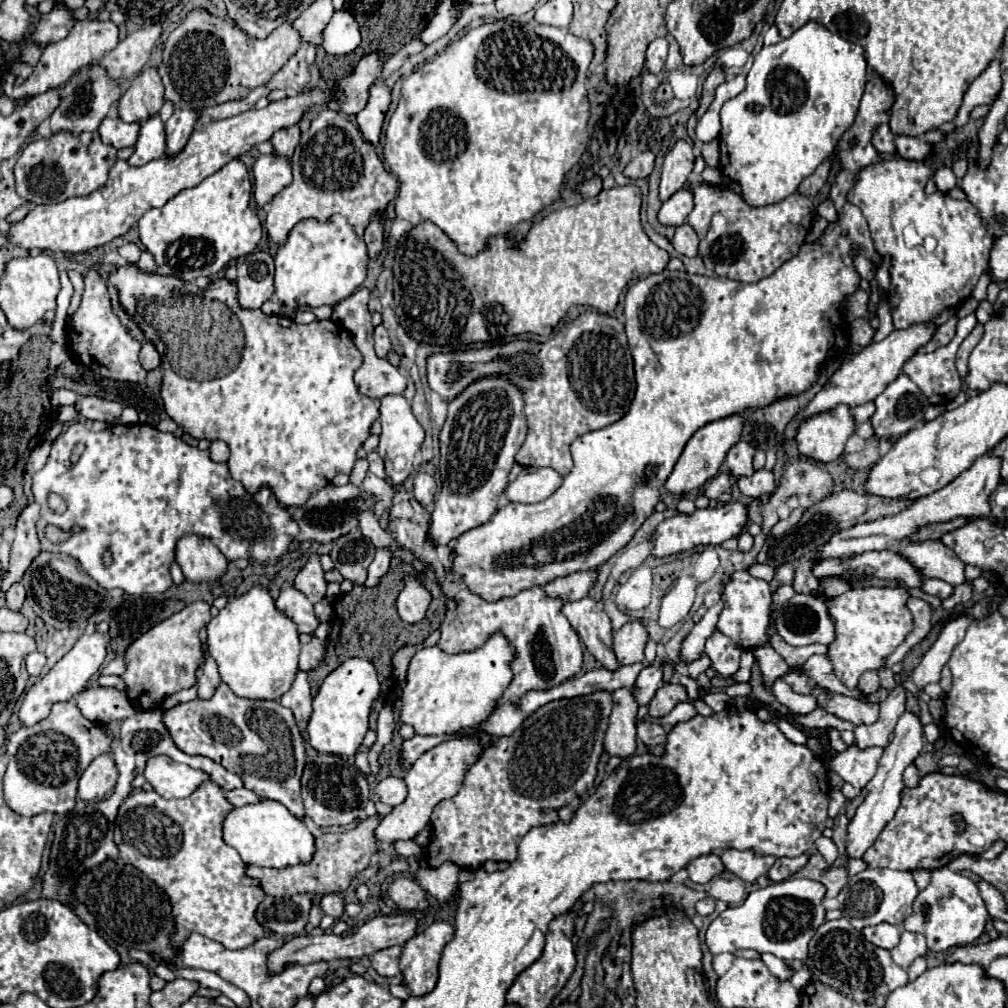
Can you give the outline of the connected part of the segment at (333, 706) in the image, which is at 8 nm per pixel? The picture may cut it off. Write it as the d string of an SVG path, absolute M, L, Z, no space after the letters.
M349 658L337 670L333 670L321 684L317 696L313 698L313 714L307 722L309 744L317 752L355 756L367 730L371 704L379 696L377 670L369 660Z

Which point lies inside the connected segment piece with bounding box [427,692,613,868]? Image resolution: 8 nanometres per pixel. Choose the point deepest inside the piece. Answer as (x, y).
(519, 781)

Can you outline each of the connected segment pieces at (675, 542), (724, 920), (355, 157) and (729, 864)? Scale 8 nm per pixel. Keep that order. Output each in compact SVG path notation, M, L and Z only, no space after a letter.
M727 502L719 504L717 508L705 508L705 510L695 510L693 514L675 514L671 518L665 518L657 528L651 538L651 556L665 558L673 554L681 554L693 548L701 546L717 546L733 536L739 536L745 524L749 522L747 518L747 506L741 502Z
M787 878L783 882L773 882L767 888L751 892L739 908L727 908L725 912L721 912L709 924L705 942L711 954L753 948L759 954L771 952L787 962L803 962L804 967L796 970L791 979L793 986L801 990L811 981L811 971L807 966L809 941L813 938L815 930L825 922L825 910L821 906L823 894L825 886L815 880Z
M323 110L311 120L311 128L301 134L291 164L293 182L275 194L267 206L265 228L277 244L285 242L289 230L299 220L327 220L331 214L343 214L355 226L355 232L363 236L371 214L385 210L399 186L397 178L385 170L375 146L363 138L359 126L333 110Z
M729 848L721 854L721 860L725 864L725 870L743 878L745 882L753 882L759 876L767 874L777 858L775 856L759 856L753 850L733 850L733 848Z

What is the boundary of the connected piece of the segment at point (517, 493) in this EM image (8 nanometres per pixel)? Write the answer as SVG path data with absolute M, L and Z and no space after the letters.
M523 468L517 480L505 488L505 496L509 502L533 504L549 498L561 482L561 474L553 468Z

